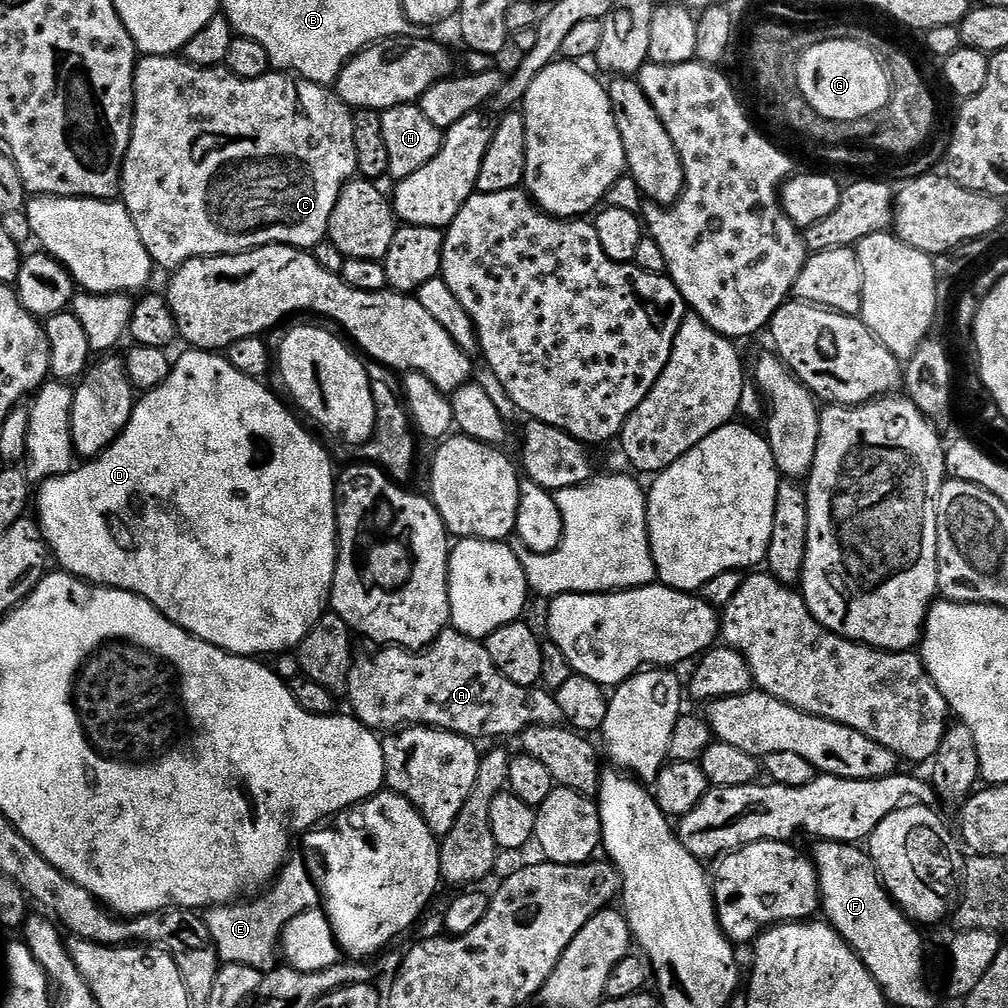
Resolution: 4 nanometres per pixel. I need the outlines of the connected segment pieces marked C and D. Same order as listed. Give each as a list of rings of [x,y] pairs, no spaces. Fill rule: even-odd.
[[[176,54],[141,55],[136,61],[132,137],[122,166],[119,195],[130,218],[134,218],[138,238],[142,246],[146,246],[153,265],[157,269],[175,270],[195,256],[233,256],[239,252],[249,252],[252,248],[271,244],[285,244],[291,248],[312,250],[317,244],[325,243],[330,214],[334,214],[334,206],[348,181],[357,175],[353,115],[353,109],[343,104],[331,87],[301,80],[299,76],[285,74],[279,70],[269,70],[262,78],[243,80],[223,66],[199,68]]]
[[[192,355],[196,356],[175,357],[174,370],[168,373],[167,380],[163,380],[159,388],[150,389],[149,392],[143,393],[143,395],[135,401],[134,410],[128,419],[127,428],[123,428],[123,430],[120,431],[120,437],[117,438],[105,452],[87,461],[88,468],[80,468],[80,466],[73,467],[72,471],[66,473],[65,476],[53,476],[39,485],[38,495],[34,500],[34,508],[40,511],[38,523],[40,529],[44,531],[44,541],[48,543],[55,563],[57,560],[57,562],[60,563],[57,565],[71,576],[77,576],[79,580],[86,580],[88,583],[97,586],[120,588],[124,592],[135,592],[136,595],[142,597],[143,600],[150,601],[170,622],[182,626],[192,636],[202,638],[202,642],[210,642],[214,646],[218,646],[223,652],[233,652],[236,656],[251,656],[253,658],[264,658],[267,652],[274,652],[273,654],[287,653],[289,650],[299,646],[302,642],[302,638],[306,634],[310,634],[310,630],[316,625],[318,618],[330,604],[330,589],[334,582],[336,549],[338,547],[338,541],[336,539],[336,482],[338,476],[335,471],[332,473],[331,470],[328,469],[327,454],[320,452],[319,446],[312,444],[311,438],[304,436],[303,430],[296,428],[295,422],[288,420],[286,413],[280,412],[280,400],[278,397],[272,396],[270,389],[260,388],[264,386],[258,386],[257,381],[248,379],[246,374],[233,372],[232,365],[226,362],[223,355]]]

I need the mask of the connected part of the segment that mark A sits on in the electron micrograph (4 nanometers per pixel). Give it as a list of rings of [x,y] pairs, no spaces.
[[[445,630],[427,648],[417,652],[395,646],[384,646],[379,651],[377,656],[364,652],[353,659],[346,689],[351,715],[377,734],[388,734],[405,726],[423,726],[457,732],[480,742],[483,736],[516,738],[527,728],[564,724],[564,715],[562,710],[558,710],[553,693],[540,686],[527,688],[510,682],[510,678],[503,676],[494,666],[487,647],[481,641],[458,631]]]

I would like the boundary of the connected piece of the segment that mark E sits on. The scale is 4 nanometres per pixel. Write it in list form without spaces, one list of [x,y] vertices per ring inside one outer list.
[[[289,859],[279,869],[278,875],[271,884],[272,889],[262,893],[257,900],[248,901],[248,898],[244,898],[239,902],[209,908],[203,913],[204,924],[209,932],[207,935],[221,961],[229,964],[260,966],[263,960],[271,958],[275,948],[277,951],[278,941],[283,937],[285,926],[295,916],[307,912],[317,903],[316,881],[313,880],[311,872],[308,871],[308,865],[303,859]]]

